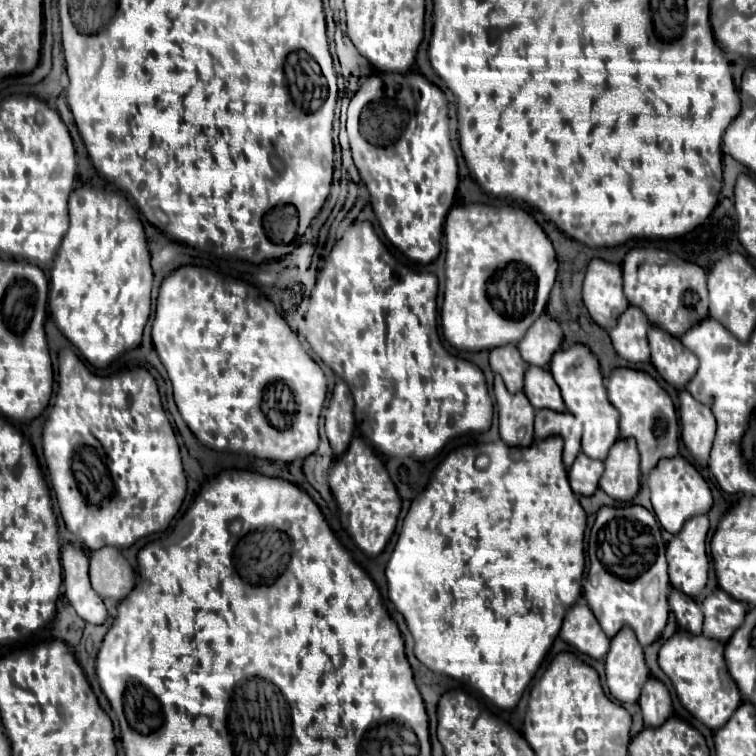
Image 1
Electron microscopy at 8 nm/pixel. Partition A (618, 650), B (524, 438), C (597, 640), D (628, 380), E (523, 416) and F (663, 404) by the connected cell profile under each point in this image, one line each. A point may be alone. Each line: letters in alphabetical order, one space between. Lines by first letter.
A
B E
C
D F

